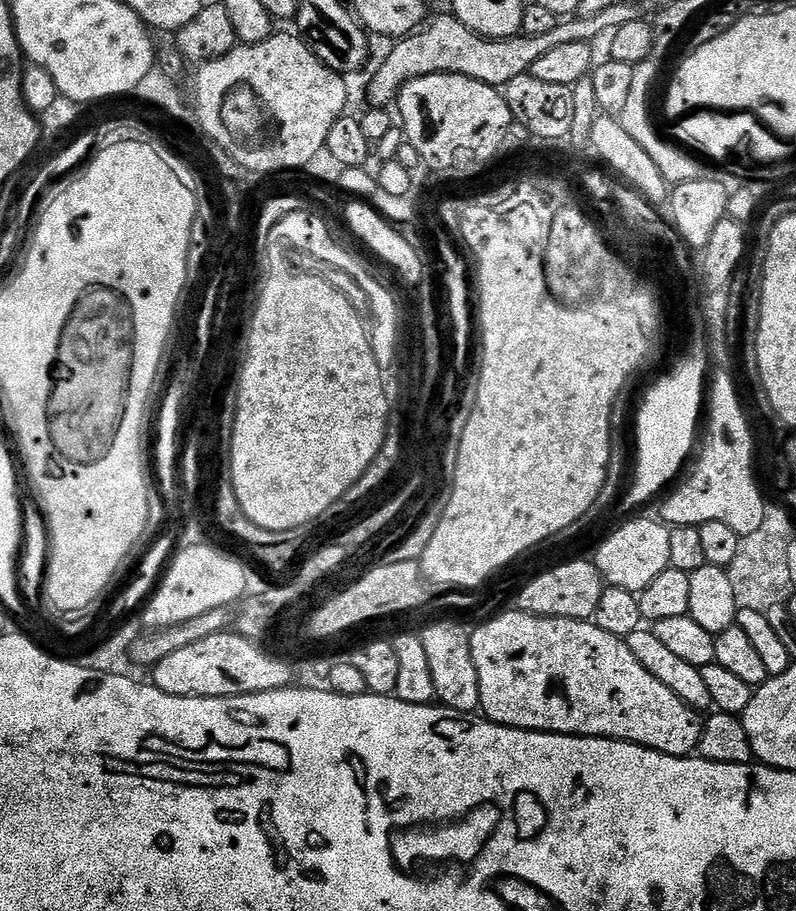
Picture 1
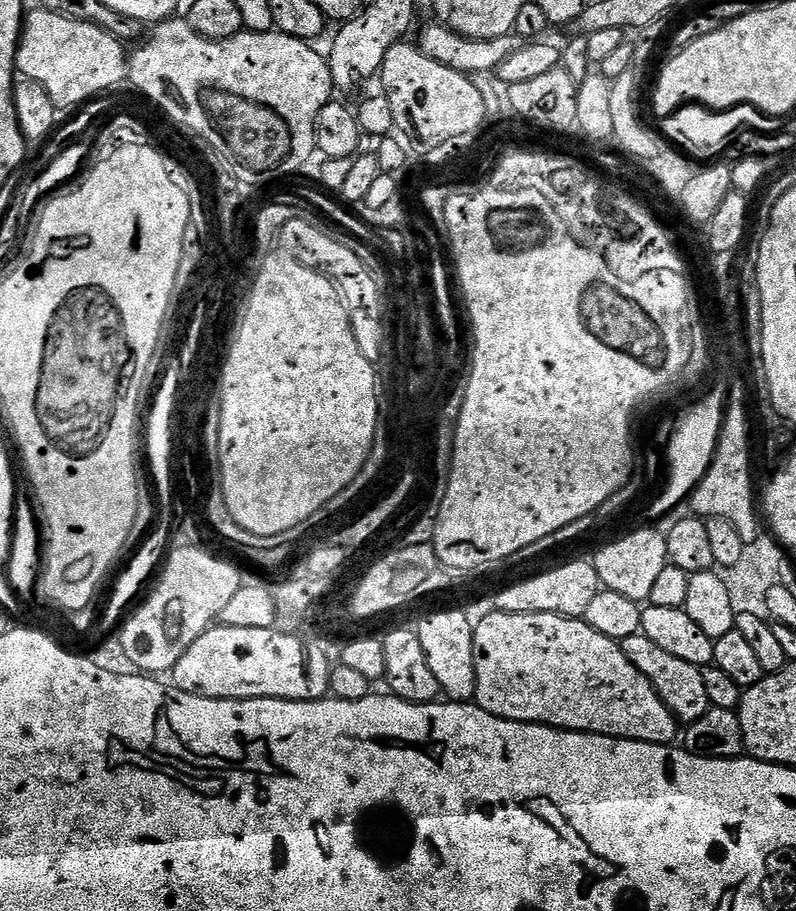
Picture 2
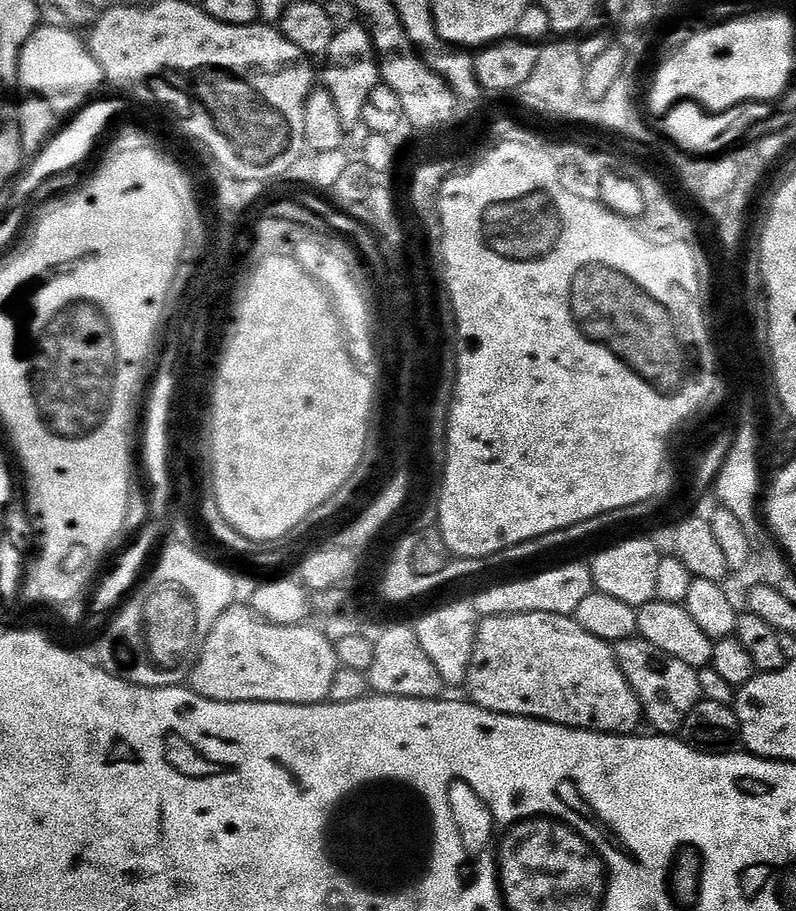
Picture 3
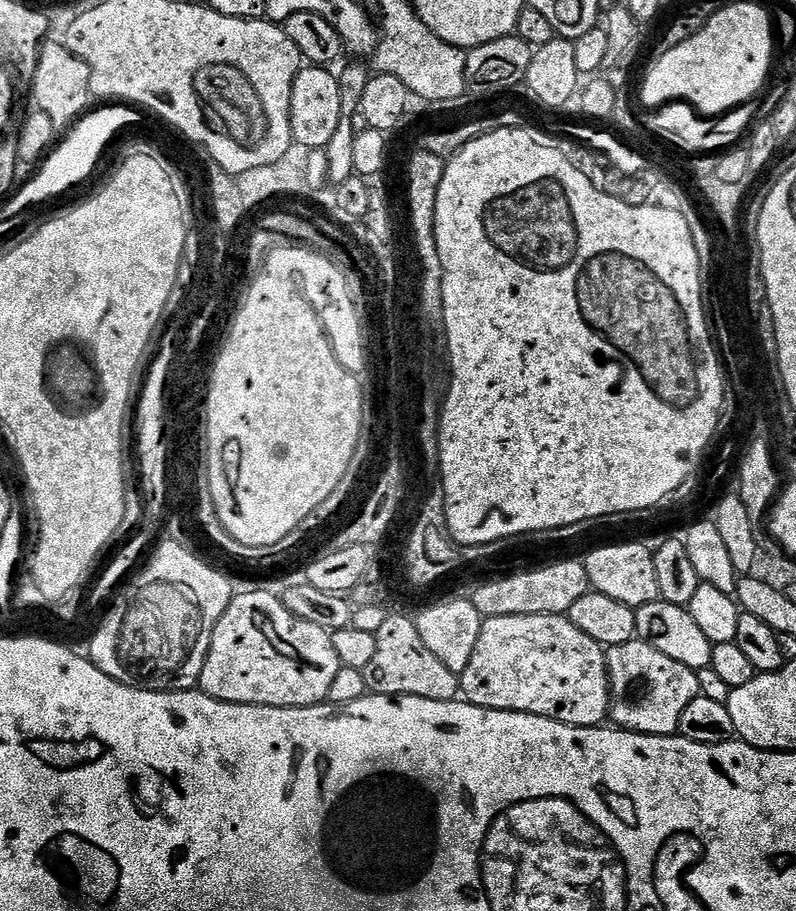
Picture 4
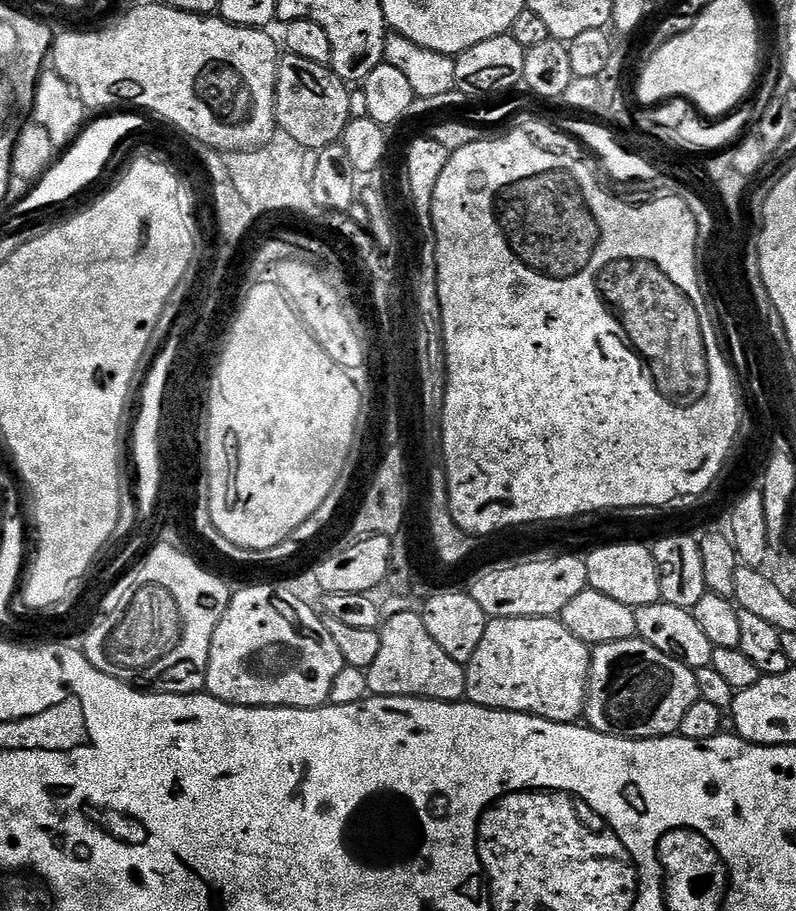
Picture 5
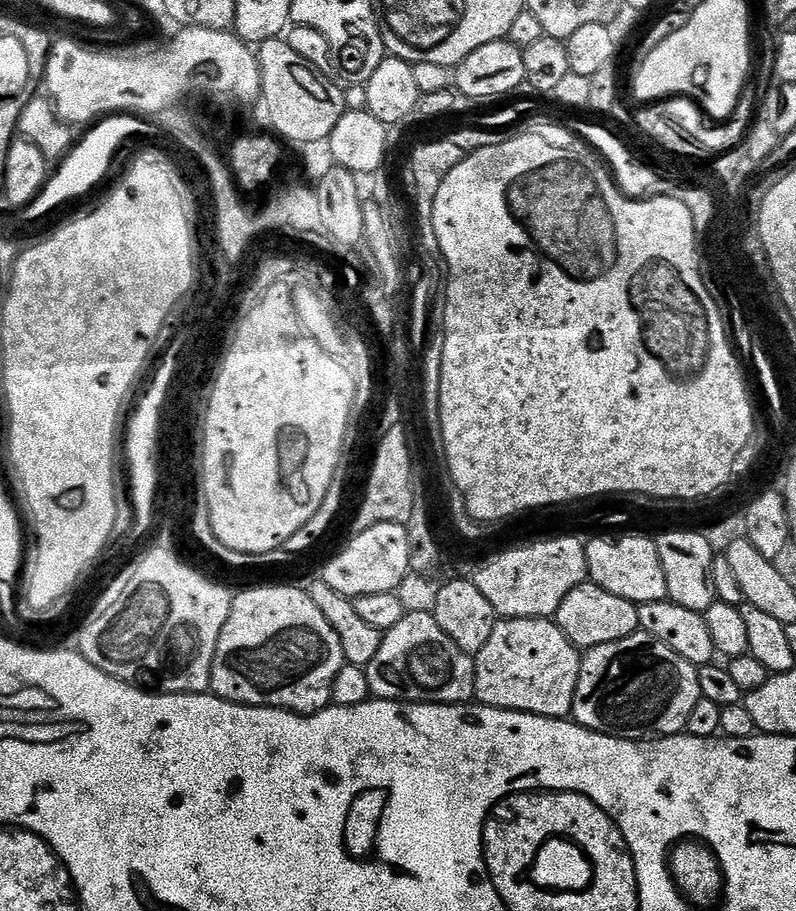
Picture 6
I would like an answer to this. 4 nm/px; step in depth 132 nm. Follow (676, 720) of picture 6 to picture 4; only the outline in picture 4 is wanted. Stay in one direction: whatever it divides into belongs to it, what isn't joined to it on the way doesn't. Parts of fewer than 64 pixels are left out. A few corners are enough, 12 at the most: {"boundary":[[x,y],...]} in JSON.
{"boundary":[[640,639],[607,649],[611,723],[670,736],[692,669]]}

